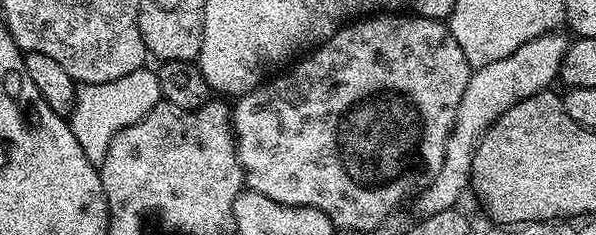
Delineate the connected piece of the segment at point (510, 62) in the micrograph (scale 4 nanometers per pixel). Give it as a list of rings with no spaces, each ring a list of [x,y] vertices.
[[[554,30],[547,35],[534,37],[526,41],[526,45],[514,49],[510,57],[502,57],[502,61],[490,61],[469,74],[466,87],[462,89],[462,101],[458,101],[452,132],[444,146],[442,165],[431,176],[427,186],[415,196],[421,216],[453,210],[459,204],[456,202],[459,201],[460,194],[469,190],[476,147],[492,123],[498,121],[506,109],[518,105],[518,101],[537,95],[539,91],[549,90],[553,86],[552,82],[557,82],[562,57],[570,42],[569,36],[560,34],[559,30]]]

